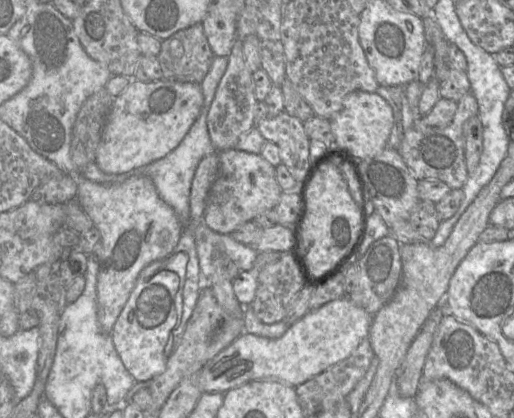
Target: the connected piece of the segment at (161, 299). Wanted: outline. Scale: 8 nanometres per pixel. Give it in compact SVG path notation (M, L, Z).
M218 151L205 156L199 162L191 184L190 222L188 226L184 228L179 242L172 253L163 259L150 263L141 270L134 288L114 324L111 333L114 347L124 367L136 382L150 381L152 378L164 372L167 361L177 349L187 322L197 304L199 291L202 287L210 286L209 283L205 283L204 278L201 277L193 230L195 223L203 222L203 214L208 193L217 177L218 170Z

